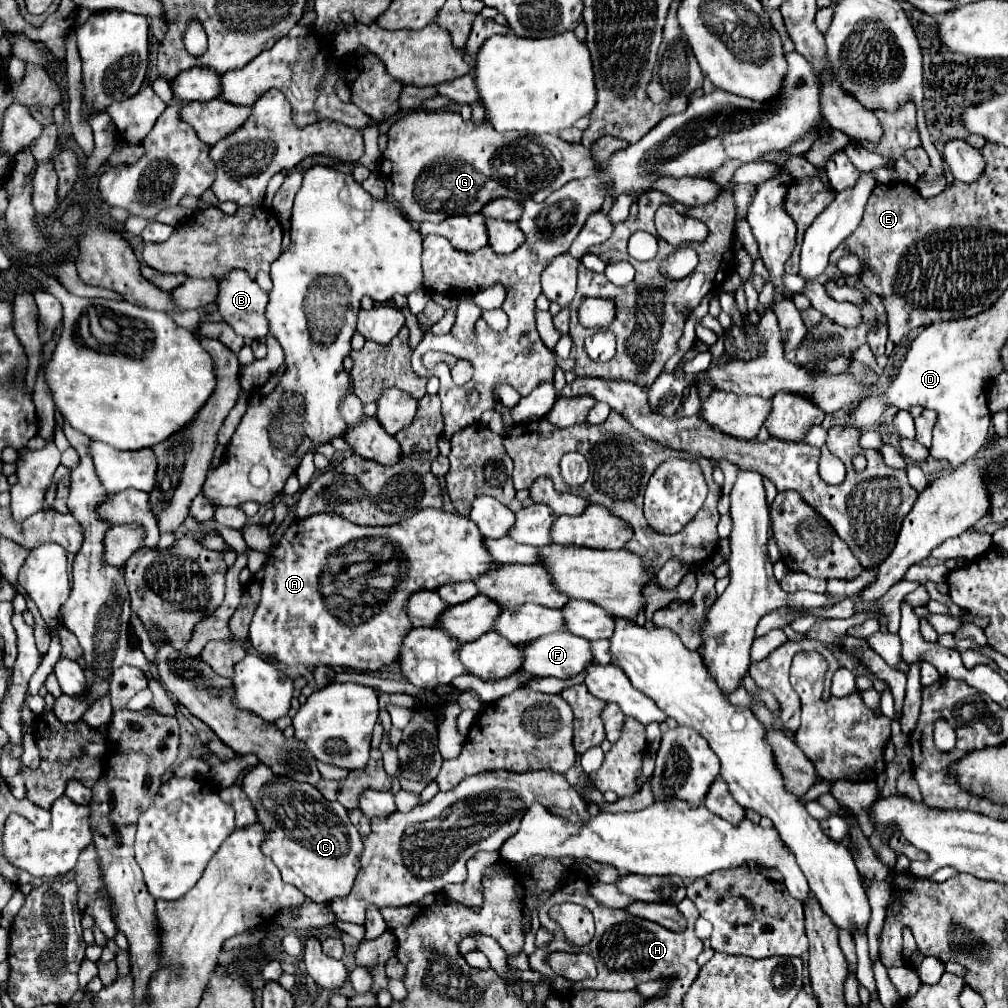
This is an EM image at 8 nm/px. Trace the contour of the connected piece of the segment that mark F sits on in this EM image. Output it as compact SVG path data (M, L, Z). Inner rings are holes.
M570 631L544 635L536 641L524 645L526 661L524 671L538 677L558 677L570 679L584 671L584 667L594 659L590 641L570 635Z

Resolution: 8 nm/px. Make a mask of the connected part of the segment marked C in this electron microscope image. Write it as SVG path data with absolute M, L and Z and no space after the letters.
M266 765L250 769L242 789L252 799L258 821L264 823L268 839L262 851L280 869L282 881L294 885L314 903L346 897L360 871L362 855L362 837L350 823L348 811L340 803L324 799L314 785L274 775Z

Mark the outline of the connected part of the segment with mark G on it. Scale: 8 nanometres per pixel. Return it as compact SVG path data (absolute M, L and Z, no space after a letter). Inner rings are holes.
M412 111L390 127L388 139L390 141L386 153L382 155L380 175L386 183L388 195L400 203L400 209L412 223L440 223L452 215L480 213L486 203L500 197L516 201L532 199L540 203L568 181L584 179L600 171L600 163L594 161L592 151L584 145L562 141L558 135L518 135L512 139L510 135L498 133L488 121L464 121L460 113L452 111Z

